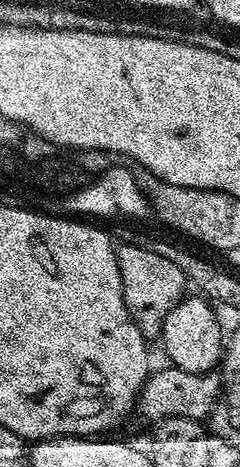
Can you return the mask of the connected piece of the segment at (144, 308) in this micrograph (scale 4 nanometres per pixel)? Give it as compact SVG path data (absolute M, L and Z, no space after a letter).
M120 244L116 250L118 270L124 283L124 301L130 318L145 338L159 337L164 330L166 314L174 310L178 301L186 295L186 277L170 258L158 254L155 247L143 248L140 244Z

